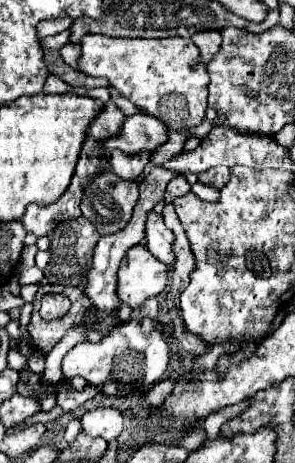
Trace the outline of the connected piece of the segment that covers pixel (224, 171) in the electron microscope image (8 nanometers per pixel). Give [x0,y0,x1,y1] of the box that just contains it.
[199,167,229,189]

